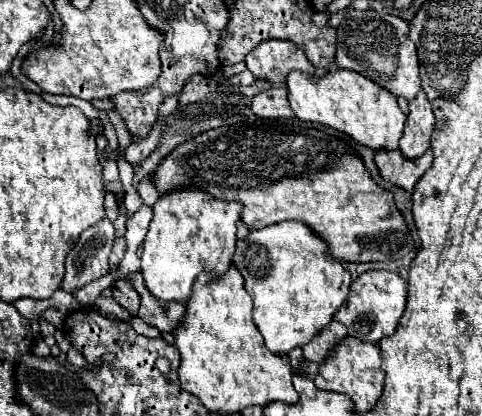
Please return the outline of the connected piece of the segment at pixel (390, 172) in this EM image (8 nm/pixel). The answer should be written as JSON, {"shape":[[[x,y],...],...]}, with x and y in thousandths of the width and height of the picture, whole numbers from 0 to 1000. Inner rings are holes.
{"shape":[[[790,361],[778,370],[778,394],[782,394],[786,423],[844,462],[857,462],[857,447],[882,418],[882,409],[894,399],[894,389],[898,389],[894,361],[886,361],[873,380],[861,380],[861,385],[840,385],[828,361],[820,361],[820,365]]]}

